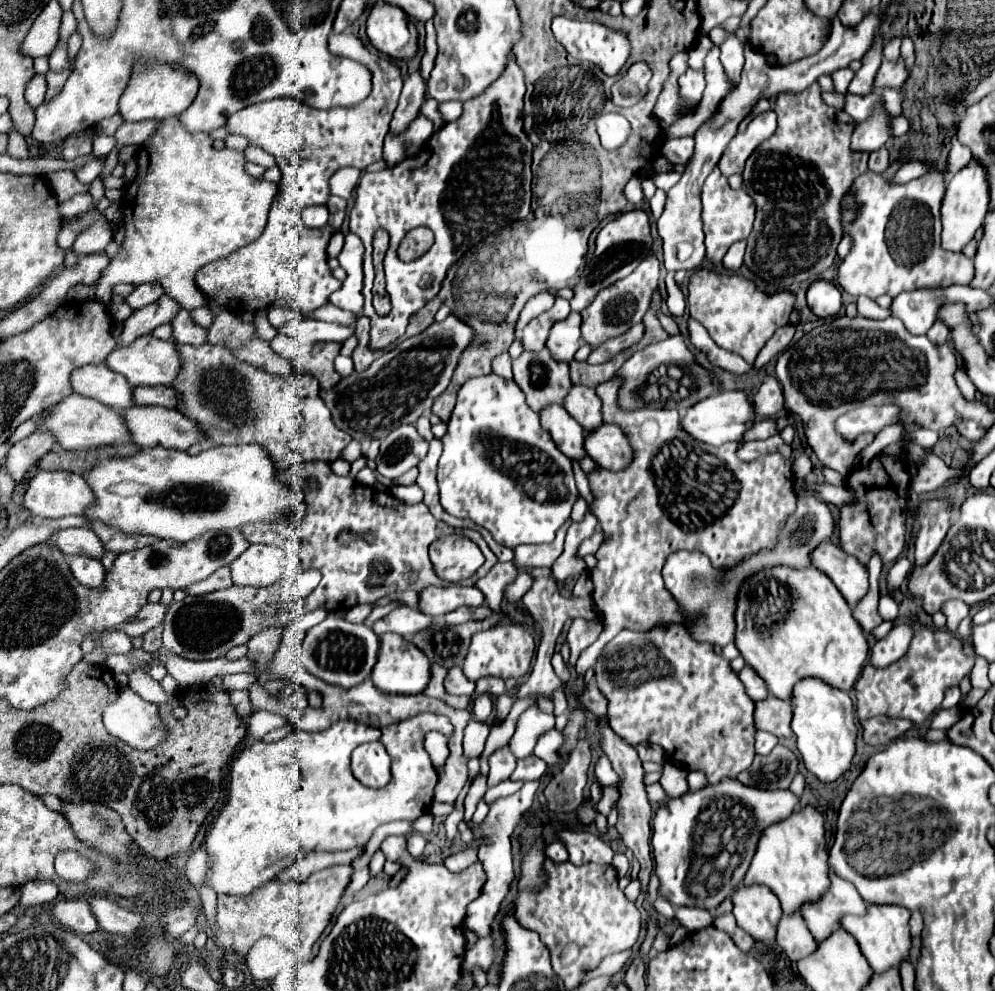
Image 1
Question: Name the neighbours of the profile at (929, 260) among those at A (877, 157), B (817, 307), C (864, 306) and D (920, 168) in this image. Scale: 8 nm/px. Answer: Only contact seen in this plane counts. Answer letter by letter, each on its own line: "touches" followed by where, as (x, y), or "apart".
A: touches (874, 172)
B: touches (840, 288)
C: touches (865, 296)
D: touches (910, 180)

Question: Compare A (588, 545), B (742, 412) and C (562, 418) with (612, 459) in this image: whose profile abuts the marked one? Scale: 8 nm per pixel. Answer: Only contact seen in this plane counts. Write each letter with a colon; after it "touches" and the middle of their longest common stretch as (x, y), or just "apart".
A: apart
B: apart
C: touches (584, 445)

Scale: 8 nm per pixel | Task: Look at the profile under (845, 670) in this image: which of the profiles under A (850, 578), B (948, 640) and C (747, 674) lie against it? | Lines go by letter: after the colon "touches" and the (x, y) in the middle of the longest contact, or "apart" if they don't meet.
A: touches (835, 585)
B: touches (859, 675)
C: touches (759, 676)

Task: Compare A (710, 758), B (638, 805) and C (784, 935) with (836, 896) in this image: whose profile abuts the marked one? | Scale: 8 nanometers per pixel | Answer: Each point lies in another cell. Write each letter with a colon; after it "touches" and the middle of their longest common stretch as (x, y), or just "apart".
A: apart
B: apart
C: touches (808, 928)

